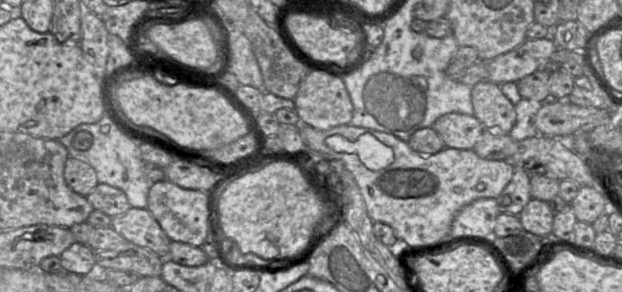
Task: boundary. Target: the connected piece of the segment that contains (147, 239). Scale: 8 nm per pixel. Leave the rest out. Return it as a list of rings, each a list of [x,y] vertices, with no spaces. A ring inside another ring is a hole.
[[[131,207],[124,214],[111,218],[112,228],[128,242],[167,258],[171,240],[147,208]]]

